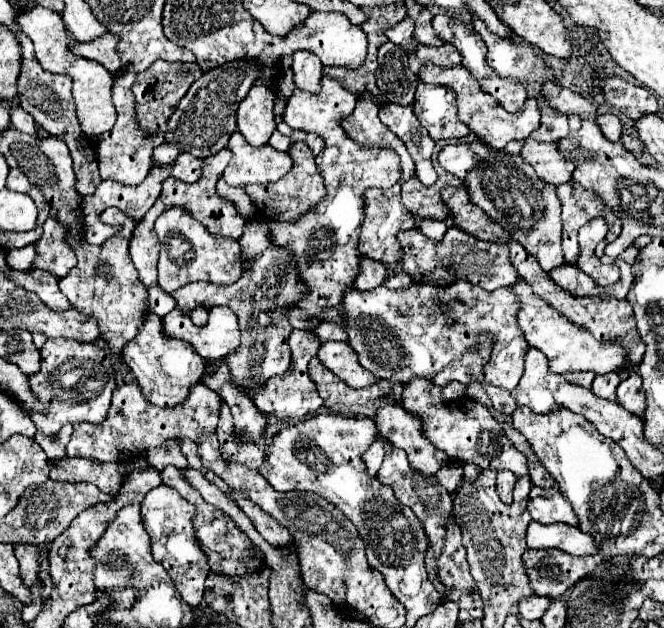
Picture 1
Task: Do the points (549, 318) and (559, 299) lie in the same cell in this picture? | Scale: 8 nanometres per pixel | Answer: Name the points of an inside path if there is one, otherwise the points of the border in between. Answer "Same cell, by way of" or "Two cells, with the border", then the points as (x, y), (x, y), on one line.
Two cells, with the border (521, 280), (529, 284), (533, 292), (543, 298), (548, 305), (558, 310), (571, 322), (586, 327), (596, 339), (600, 340)

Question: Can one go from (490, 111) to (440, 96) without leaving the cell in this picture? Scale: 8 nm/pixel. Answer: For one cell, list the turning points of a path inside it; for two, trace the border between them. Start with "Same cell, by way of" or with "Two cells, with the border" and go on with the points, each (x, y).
Two cells, with the border (420, 81), (432, 85), (445, 85), (448, 89), (453, 90), (456, 94), (459, 120), (467, 124), (471, 132)

